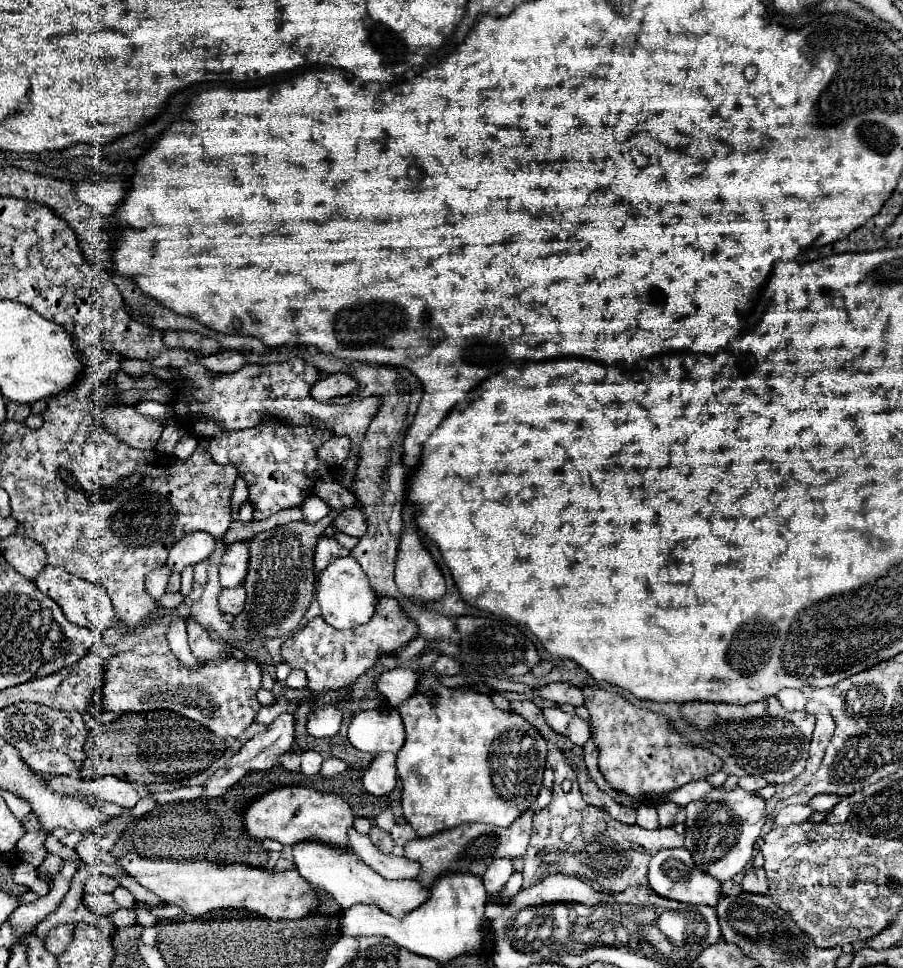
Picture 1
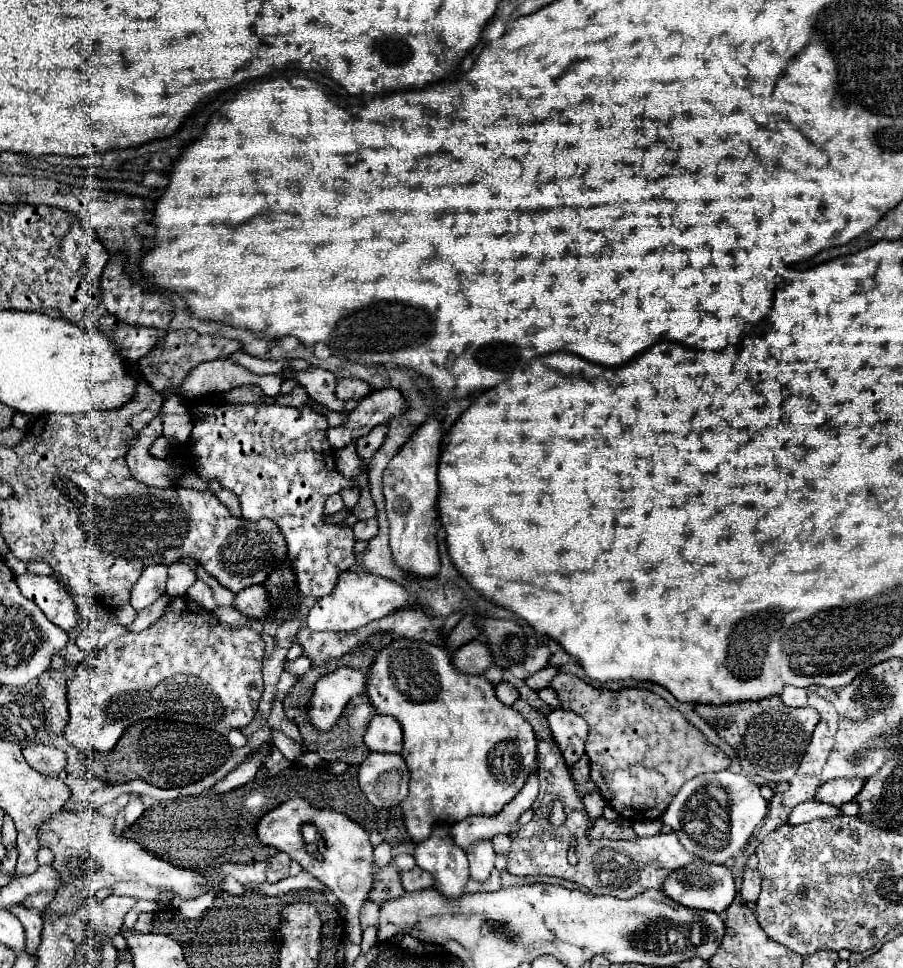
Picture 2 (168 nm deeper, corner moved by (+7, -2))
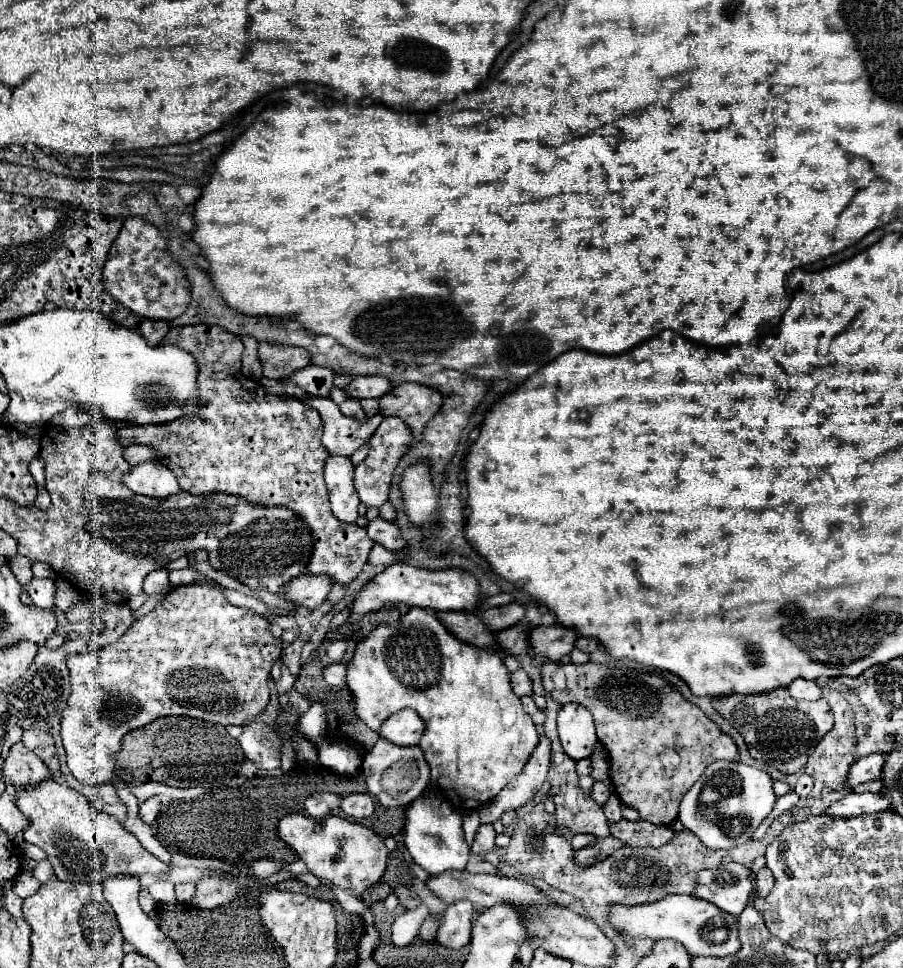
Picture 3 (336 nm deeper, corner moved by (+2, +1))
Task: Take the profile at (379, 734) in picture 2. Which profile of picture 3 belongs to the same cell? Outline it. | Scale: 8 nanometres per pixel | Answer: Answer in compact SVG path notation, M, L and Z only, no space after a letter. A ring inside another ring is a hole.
M399 710L381 724L379 736L399 746L417 746L423 736L423 720L415 710Z

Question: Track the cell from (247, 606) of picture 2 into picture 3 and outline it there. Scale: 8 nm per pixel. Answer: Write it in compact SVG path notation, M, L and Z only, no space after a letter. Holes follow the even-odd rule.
M301 574L289 582L283 584L283 592L279 594L281 600L293 606L305 606L305 608L317 608L325 602L329 590L331 590L331 580L327 576L307 576Z

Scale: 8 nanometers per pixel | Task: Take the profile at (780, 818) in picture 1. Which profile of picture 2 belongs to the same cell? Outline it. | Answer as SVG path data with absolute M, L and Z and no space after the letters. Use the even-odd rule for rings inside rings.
M806 801L806 803L800 803L788 823L790 825L798 825L798 823L808 823L808 821L814 821L814 819L832 819L832 817L840 817L842 811L840 807L834 807L834 805L828 805L828 803L820 803L820 801Z

